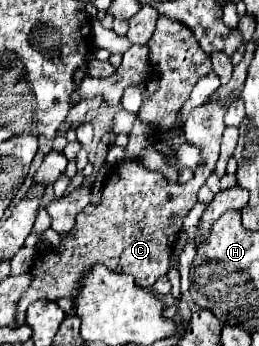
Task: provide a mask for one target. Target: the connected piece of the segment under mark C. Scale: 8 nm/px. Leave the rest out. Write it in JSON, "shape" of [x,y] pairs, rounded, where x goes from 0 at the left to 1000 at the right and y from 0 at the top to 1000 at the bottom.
{"shape":[[[903,257],[888,280],[764,303],[734,321],[710,373],[718,373],[718,408],[772,425],[788,477],[749,494],[749,517],[734,529],[687,529],[656,535],[625,500],[564,494],[541,471],[456,471],[425,488],[409,540],[394,558],[394,587],[378,598],[332,598],[317,616],[293,621],[301,679],[270,673],[239,685],[239,714],[185,720],[139,731],[131,772],[116,789],[131,789],[131,812],[116,818],[116,835],[85,853],[85,870],[69,876],[62,905],[62,939],[93,934],[100,887],[124,870],[147,864],[247,864],[247,858],[293,858],[317,795],[347,783],[355,766],[386,760],[425,783],[479,783],[525,801],[533,824],[579,829],[610,801],[641,795],[656,772],[656,737],[664,714],[680,702],[680,679],[703,662],[703,645],[726,621],[726,610],[757,587],[757,558],[788,535],[795,512],[826,494],[842,436],[849,436],[849,396],[865,379],[865,332],[880,321],[880,303],[919,286],[934,257]]]}

